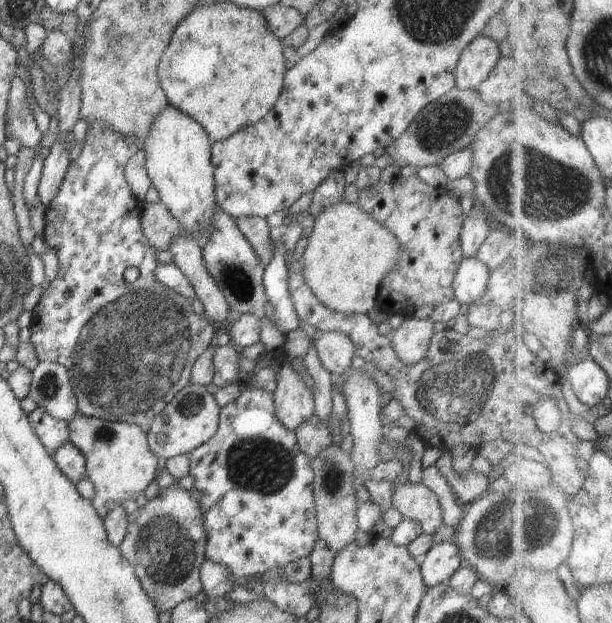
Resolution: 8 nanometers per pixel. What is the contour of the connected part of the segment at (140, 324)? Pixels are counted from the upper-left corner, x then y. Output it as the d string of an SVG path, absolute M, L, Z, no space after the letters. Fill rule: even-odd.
M93 119L88 126L85 143L79 157L69 164L65 179L61 182L59 191L55 199L44 210L45 229L43 231L43 241L53 247L59 261L57 275L53 281L48 283L48 287L42 291L41 298L32 311L30 322L30 341L35 347L39 362L55 362L64 365L70 373L70 382L73 386L75 397L77 398L78 411L87 417L102 418L103 420L114 420L129 424L138 424L143 431L151 427L152 419L155 419L164 406L179 393L184 387L190 384L190 375L193 364L197 357L211 346L213 337L220 332L214 323L205 315L199 315L193 310L192 300L179 295L173 289L165 287L155 279L155 269L159 265L155 257L155 248L145 237L141 227L141 213L143 213L142 203L133 195L126 179L125 167L131 156L138 150L133 137L119 135L107 127L103 121Z

